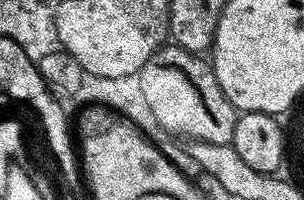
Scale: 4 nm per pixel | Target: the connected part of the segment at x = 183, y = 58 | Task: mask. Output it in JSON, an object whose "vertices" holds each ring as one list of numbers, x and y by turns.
{"vertices":[[161,46,151,54,151,58,147,58,139,75,143,82,143,95,147,98,147,106,151,106,151,114,155,114,158,129,177,138,189,136,190,141,202,140,212,144,233,143,239,109,229,101,227,94,223,94,223,86,219,86,212,63,208,59,176,46]]}

